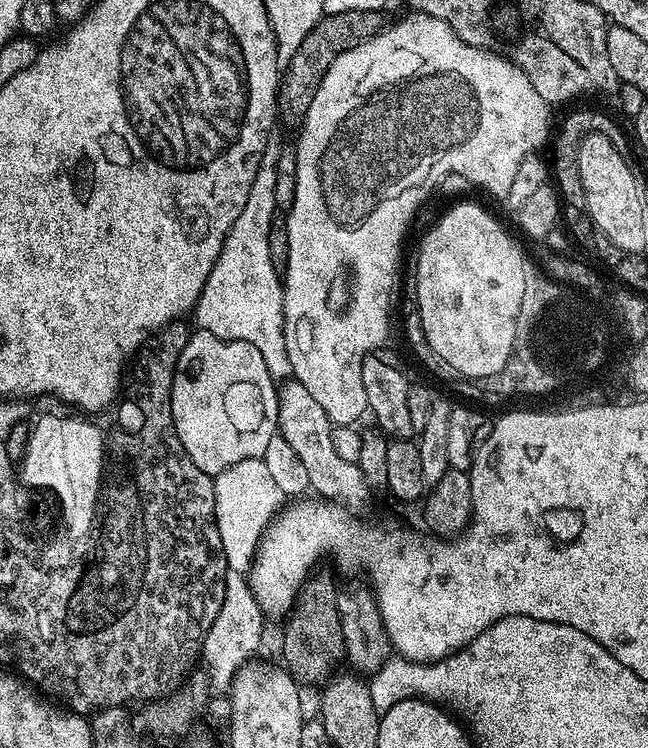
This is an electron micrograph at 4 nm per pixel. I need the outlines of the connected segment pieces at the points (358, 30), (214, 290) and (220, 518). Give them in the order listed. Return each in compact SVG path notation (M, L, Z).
M347 10L317 19L310 34L306 34L306 38L302 38L302 42L291 49L292 57L288 60L288 69L283 69L280 94L276 97L276 115L281 125L284 123L293 130L303 128L310 102L314 102L314 94L318 94L318 86L322 86L326 70L330 70L330 66L343 52L350 51L354 46L384 31L384 15L383 11L376 10Z
M260 165L250 198L244 200L238 222L224 239L218 262L210 270L210 278L196 301L194 317L201 329L223 340L246 342L266 358L266 366L274 378L284 378L291 373L290 358L284 348L284 289L282 276L274 270L270 258L270 230L277 219L274 202L276 165Z
M263 458L238 462L226 471L216 474L214 479L214 510L218 533L221 534L222 550L226 554L229 569L245 573L251 565L254 547L258 542L258 531L265 523L268 500L278 495L278 489Z

